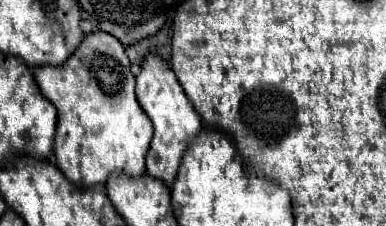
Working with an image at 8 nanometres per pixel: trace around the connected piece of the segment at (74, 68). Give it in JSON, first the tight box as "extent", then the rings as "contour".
{"extent":[33,31,153,189],"contour":[[[93,31],[83,37],[83,43],[77,47],[75,55],[67,59],[67,63],[59,67],[33,69],[35,81],[39,83],[43,95],[57,107],[57,133],[53,145],[57,167],[77,187],[87,189],[97,183],[105,183],[113,171],[121,171],[133,177],[143,175],[145,171],[145,155],[153,137],[153,125],[139,107],[139,101],[135,97],[135,77],[129,67],[129,57],[125,55],[123,45],[105,31]]]}

